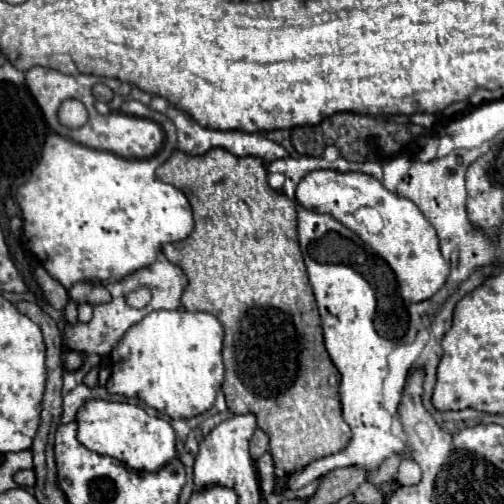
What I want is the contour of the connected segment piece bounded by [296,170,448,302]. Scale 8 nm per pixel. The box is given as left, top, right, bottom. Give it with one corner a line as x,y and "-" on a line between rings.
318,170
300,180
296,200
308,210
332,214
370,244
370,248
394,270
400,294
406,302
428,300
444,286
448,278
448,264
440,254
436,230
414,202
386,190
376,178
360,172
340,174
334,170

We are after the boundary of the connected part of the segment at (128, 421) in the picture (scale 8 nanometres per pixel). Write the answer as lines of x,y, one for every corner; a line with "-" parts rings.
90,400
80,408
76,422
78,422
78,440
88,450
112,456
118,462
126,464
128,468
158,472
160,468
164,468
164,464
170,464
174,458
178,458
176,432
170,426
170,422
152,416
152,430
144,430
148,428
150,416
140,406
132,406
126,402

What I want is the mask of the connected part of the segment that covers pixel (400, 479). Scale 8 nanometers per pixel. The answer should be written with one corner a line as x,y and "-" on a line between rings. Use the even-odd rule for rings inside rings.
404,458
404,460
400,462
400,466
398,466
396,482
398,482
400,486
410,486
410,484
418,484
418,482
420,482
420,476
422,476
420,466
418,466
414,460

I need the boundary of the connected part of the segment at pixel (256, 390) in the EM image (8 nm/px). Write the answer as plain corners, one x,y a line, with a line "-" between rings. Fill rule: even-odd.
212,148
204,156
190,156
176,150
156,170
156,176
188,194
188,202
194,212
194,232
182,242
164,246
162,252
172,264
180,266
188,278
188,286
182,294
182,306
186,310
208,312
224,326
222,356
226,374
222,392
230,412
256,416
258,428
270,438
274,464
286,472
298,472
312,460
346,448
352,432
342,418
338,388
332,386
334,372
338,380
340,374
324,348
320,314
298,246
296,204
282,192
268,186
268,172
260,158
238,158
222,148

